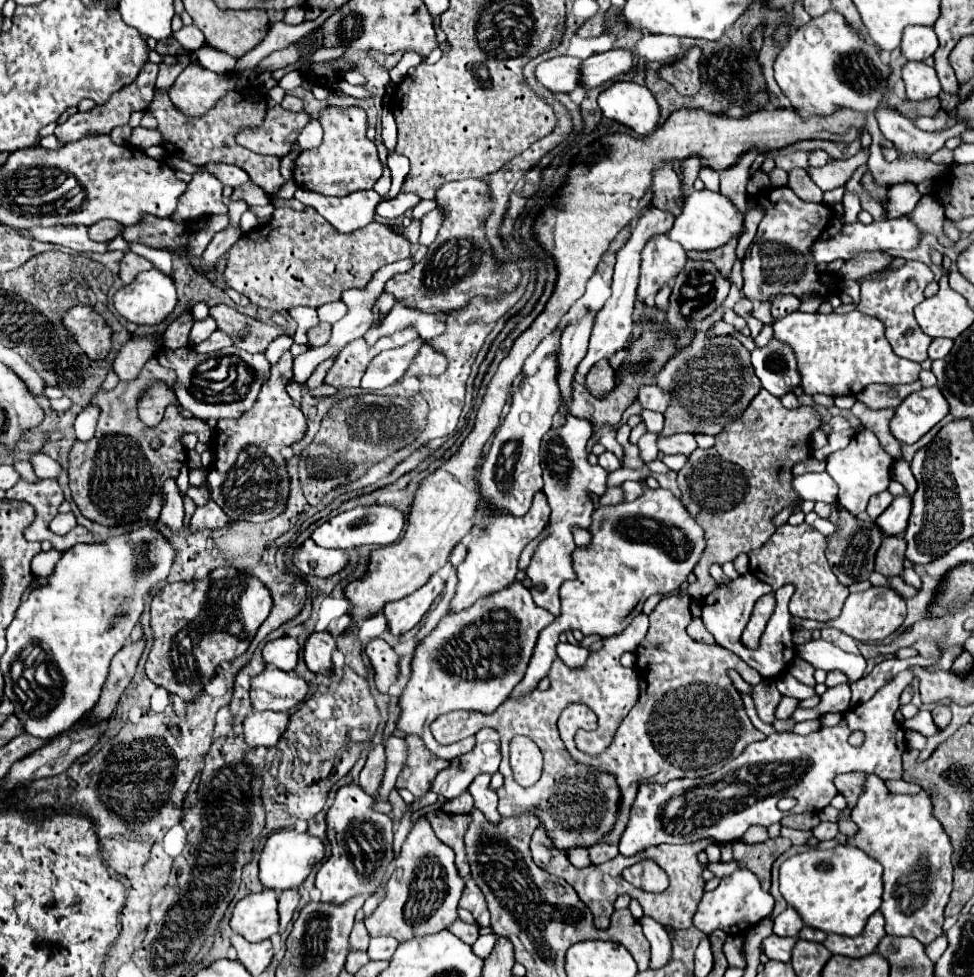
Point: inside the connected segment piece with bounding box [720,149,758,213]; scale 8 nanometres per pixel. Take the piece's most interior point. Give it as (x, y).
(733, 181)

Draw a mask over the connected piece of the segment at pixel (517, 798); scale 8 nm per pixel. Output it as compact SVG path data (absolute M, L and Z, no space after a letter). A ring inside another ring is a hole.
M640 613L638 617L634 617L632 625L628 625L620 635L606 637L604 645L596 653L590 653L588 663L584 667L570 669L560 659L556 659L548 673L550 687L546 691L532 689L530 693L526 693L522 697L516 697L516 699L508 697L494 713L488 713L488 715L486 713L466 713L466 711L446 713L430 725L432 735L442 745L448 745L448 743L454 743L454 741L474 735L476 729L478 731L482 727L496 729L500 735L500 751L502 751L500 773L504 775L504 785L498 789L498 799L500 799L498 811L504 817L510 817L510 815L534 809L536 815L540 817L540 823L544 823L550 837L556 841L556 845L562 851L566 851L568 847L574 847L574 845L590 847L612 829L612 825L616 821L620 791L618 791L614 777L590 775L590 767L576 763L568 755L568 751L558 735L556 719L566 705L570 705L574 701L586 703L598 715L598 729L590 732L580 729L575 736L576 746L579 750L590 753L590 755L600 755L604 749L608 749L608 745L614 741L616 729L620 727L622 719L628 715L628 711L638 701L638 675L634 669L626 669L620 665L620 655L624 651L634 651L638 647L638 643L644 639L646 631L648 631L648 615ZM514 735L532 737L532 741L540 747L540 751L544 755L542 777L534 787L528 787L528 789L520 787L514 781L512 771L510 771L508 743Z

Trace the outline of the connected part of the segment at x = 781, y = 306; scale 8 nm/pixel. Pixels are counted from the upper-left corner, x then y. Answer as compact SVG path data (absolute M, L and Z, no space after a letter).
M774 295L768 299L774 319L780 319L798 309L798 299L793 295Z

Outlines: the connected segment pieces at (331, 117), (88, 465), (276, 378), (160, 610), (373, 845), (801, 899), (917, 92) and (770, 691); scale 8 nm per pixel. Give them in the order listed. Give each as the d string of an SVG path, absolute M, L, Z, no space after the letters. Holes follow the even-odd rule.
M324 107L318 121L324 127L322 145L302 151L294 161L292 177L296 185L332 197L344 197L358 189L372 189L382 175L382 163L374 141L366 137L366 111L362 107Z
M150 359L140 375L134 381L120 381L112 391L104 391L102 387L92 395L90 403L100 409L98 425L96 425L96 435L90 441L74 441L70 455L68 455L68 475L70 475L70 489L72 489L72 499L76 501L78 509L82 511L84 517L102 523L102 525L124 525L124 523L134 523L134 521L156 521L160 515L162 507L162 485L168 477L178 477L178 471L182 467L186 449L178 441L182 433L194 433L200 441L210 441L212 429L208 427L206 421L186 421L176 405L170 405L164 413L164 419L156 427L146 427L136 413L136 399L138 395L148 387L150 381L160 379L166 381L170 387L174 385L174 371L162 367L156 359ZM152 439L160 439L162 445L154 449L150 443Z
M284 351L280 361L272 365L270 377L262 383L254 407L238 419L220 419L214 429L210 449L214 461L208 469L206 481L210 485L212 501L218 503L230 519L244 519L264 523L274 519L286 507L288 473L280 455L282 447L292 445L306 433L306 417L286 393L286 383L292 373L292 353Z
M228 567L214 569L196 583L164 585L152 601L150 627L154 639L146 661L146 675L168 693L194 701L222 661L232 661L248 649L270 607L270 591L256 577Z
M358 784L344 785L336 791L334 805L326 813L326 835L332 853L316 873L316 889L322 893L322 901L344 903L358 893L368 897L378 891L392 861L394 823L388 815L376 813L372 803L374 799Z
M838 845L828 851L804 851L780 865L780 893L808 927L854 937L862 933L868 917L880 909L882 865L850 845Z
M908 61L902 67L902 81L906 85L906 95L910 101L922 101L940 93L940 81L934 67L922 61Z
M760 681L758 685L752 685L752 699L756 703L756 711L758 711L758 717L764 721L764 723L774 723L776 719L776 707L780 705L782 701L782 693L776 689L776 683L774 681Z

